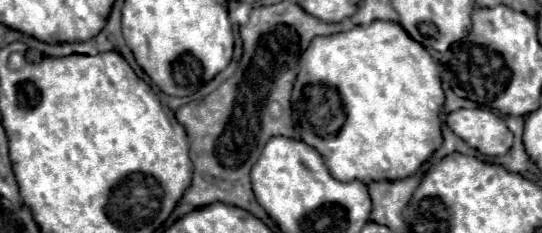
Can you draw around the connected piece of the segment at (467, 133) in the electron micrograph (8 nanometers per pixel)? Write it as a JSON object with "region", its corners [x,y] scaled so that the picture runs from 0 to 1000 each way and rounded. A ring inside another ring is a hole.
{"region":[[[878,459],[834,476],[823,511],[823,536],[889,665],[934,665],[945,631],[941,554],[934,545],[930,511],[911,494],[904,468]]]}

